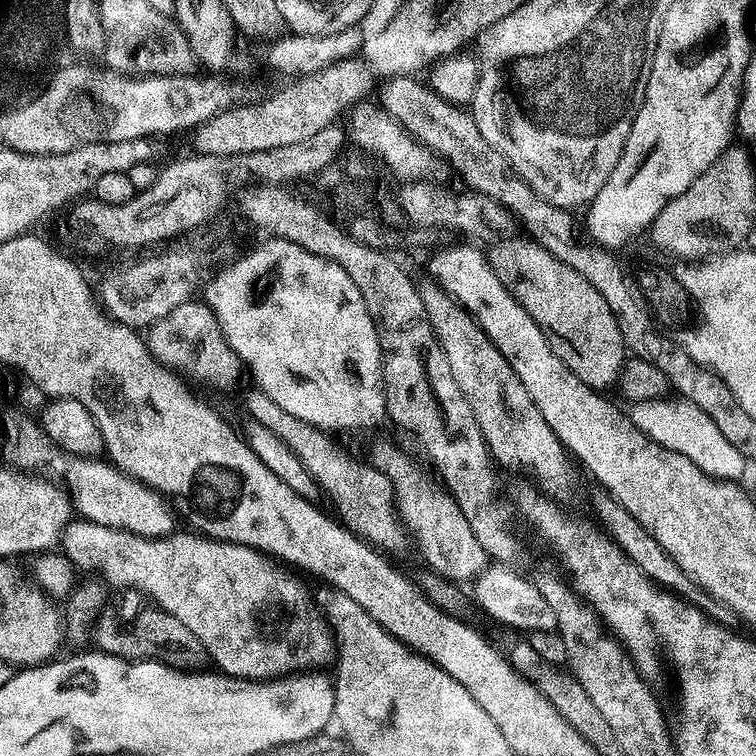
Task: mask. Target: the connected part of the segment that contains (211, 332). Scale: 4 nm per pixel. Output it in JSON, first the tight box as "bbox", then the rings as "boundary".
{"bbox":[146,299,242,392],"boundary":[[[189,299],[149,324],[146,328],[146,343],[158,363],[193,385],[201,384],[216,392],[228,392],[239,382],[240,372],[242,376],[238,354],[230,342],[226,342],[222,326],[218,326],[218,318],[214,318],[207,304],[199,299]]]}

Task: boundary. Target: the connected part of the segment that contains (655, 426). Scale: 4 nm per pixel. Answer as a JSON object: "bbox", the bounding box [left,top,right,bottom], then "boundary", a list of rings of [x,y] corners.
{"bbox":[630,398,746,481],"boundary":[[[683,398],[668,399],[635,401],[630,408],[634,426],[638,426],[638,430],[642,430],[642,434],[646,434],[651,440],[658,442],[658,446],[666,446],[666,450],[674,450],[678,454],[690,458],[690,462],[694,462],[694,466],[698,466],[706,474],[715,476],[718,480],[739,481],[741,479],[739,476],[743,474],[744,466],[746,466],[746,459],[743,454],[726,440],[725,435],[718,430],[711,418],[702,410],[698,410],[698,406],[694,406],[690,401]]]}

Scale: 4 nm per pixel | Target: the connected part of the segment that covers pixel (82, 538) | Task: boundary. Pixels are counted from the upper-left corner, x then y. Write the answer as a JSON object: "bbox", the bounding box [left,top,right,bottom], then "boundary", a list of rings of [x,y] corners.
{"bbox":[62,518,334,680],"boundary":[[[76,518],[64,527],[62,552],[81,573],[95,573],[113,589],[133,588],[149,596],[157,609],[178,618],[198,638],[207,652],[207,659],[216,663],[213,665],[223,675],[235,676],[238,680],[275,680],[289,674],[323,669],[323,664],[333,659],[334,637],[316,607],[313,593],[310,588],[308,592],[302,581],[283,572],[288,570],[255,548],[227,544],[192,530],[183,531],[173,531],[170,536],[139,536]]]}

